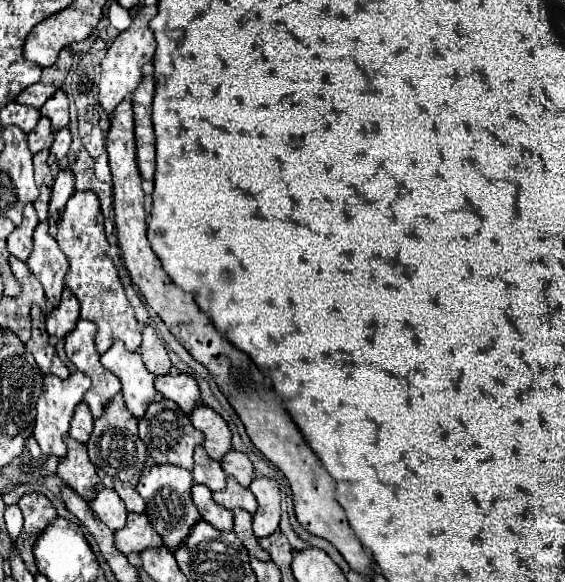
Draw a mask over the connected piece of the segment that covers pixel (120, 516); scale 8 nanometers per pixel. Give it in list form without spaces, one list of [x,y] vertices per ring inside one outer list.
[[[100,486],[96,498],[90,502],[90,508],[98,514],[98,518],[100,518],[112,532],[124,528],[128,510],[126,510],[122,498],[120,498],[114,490]]]

